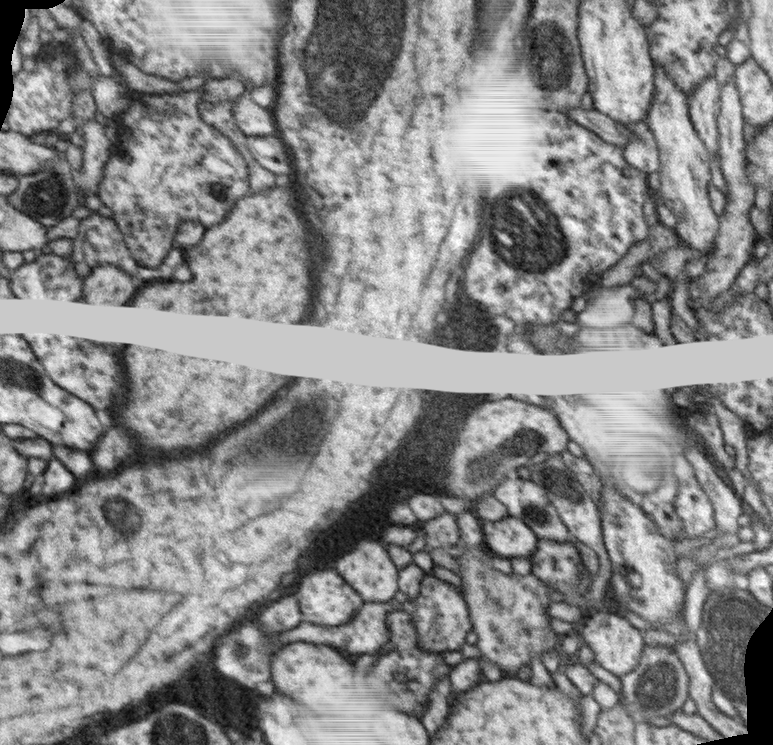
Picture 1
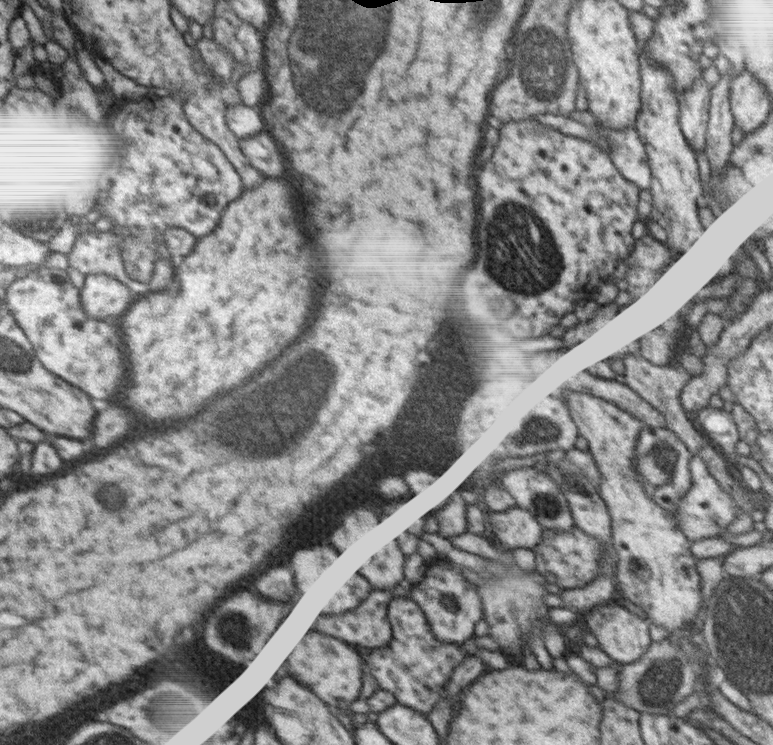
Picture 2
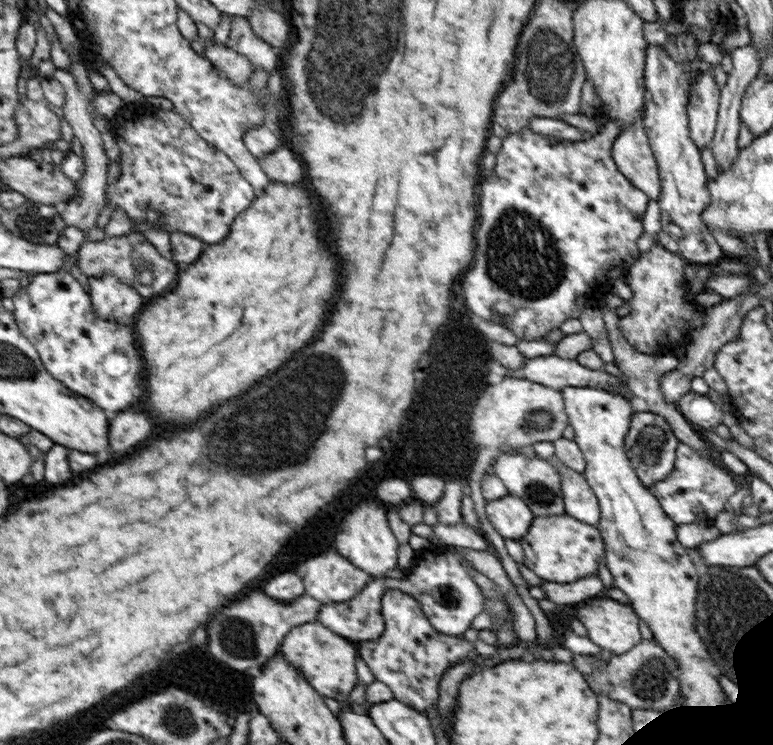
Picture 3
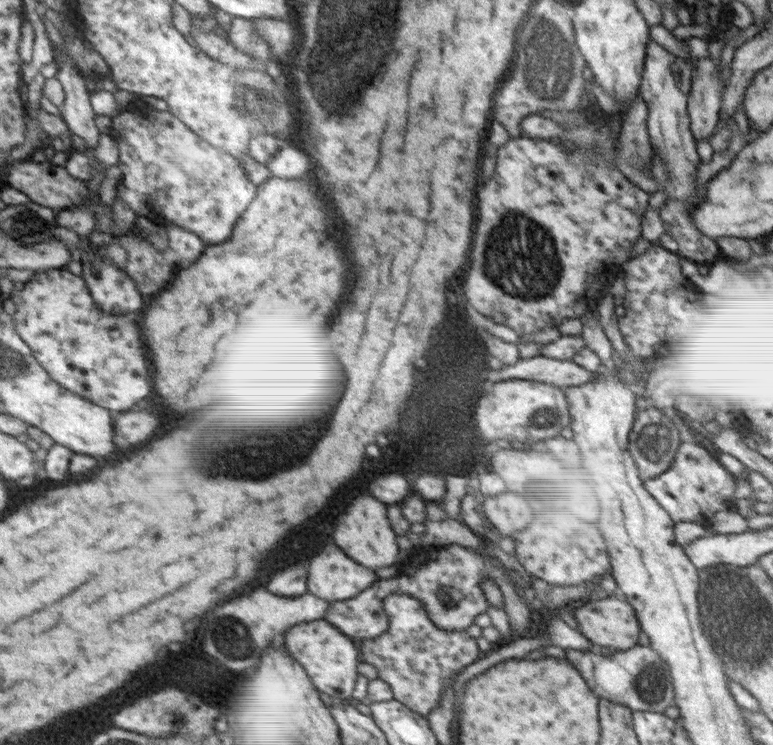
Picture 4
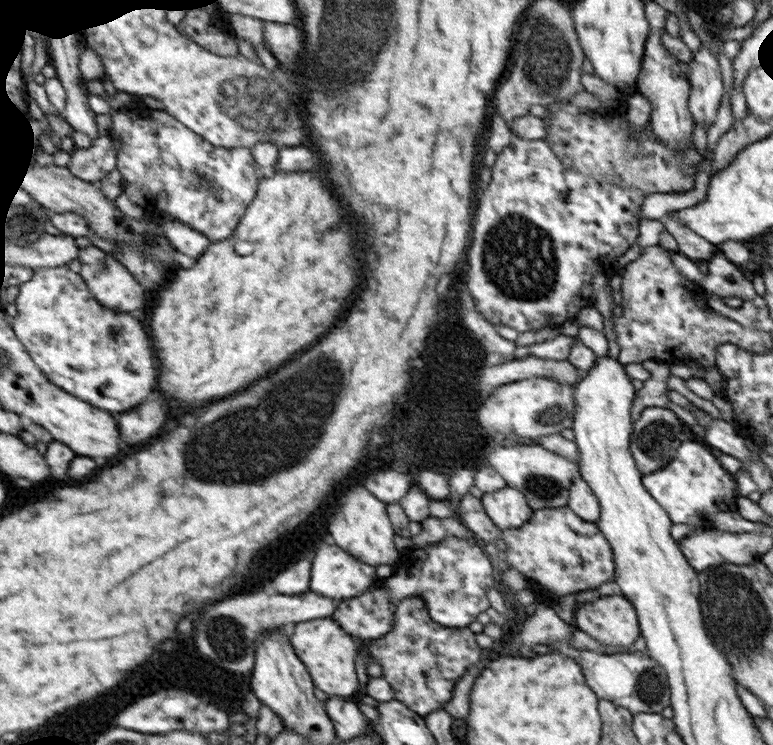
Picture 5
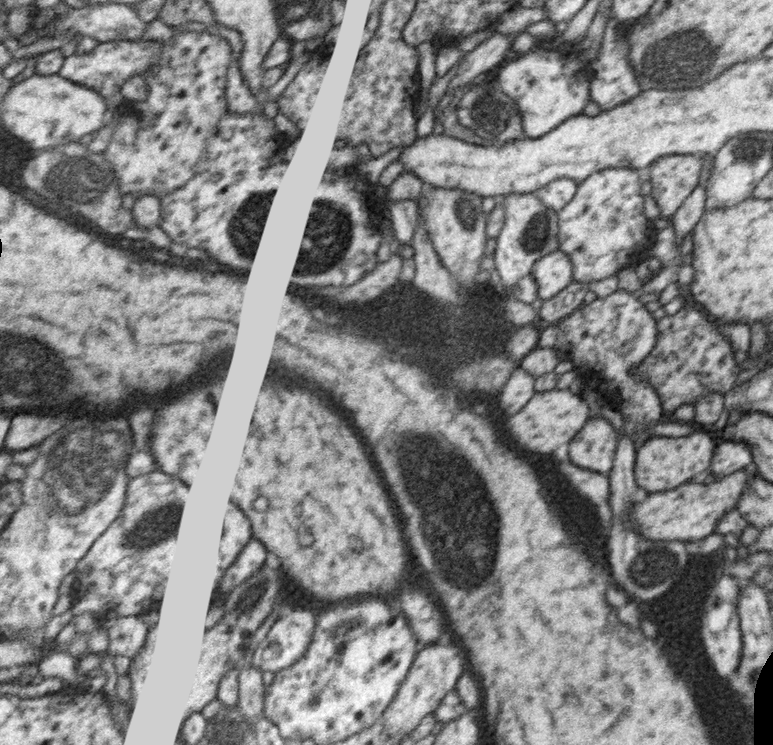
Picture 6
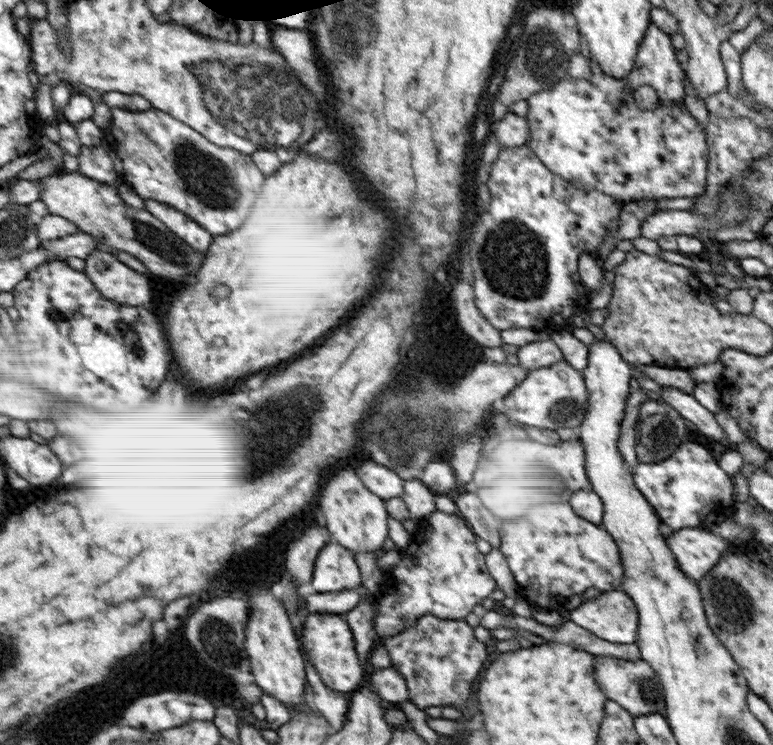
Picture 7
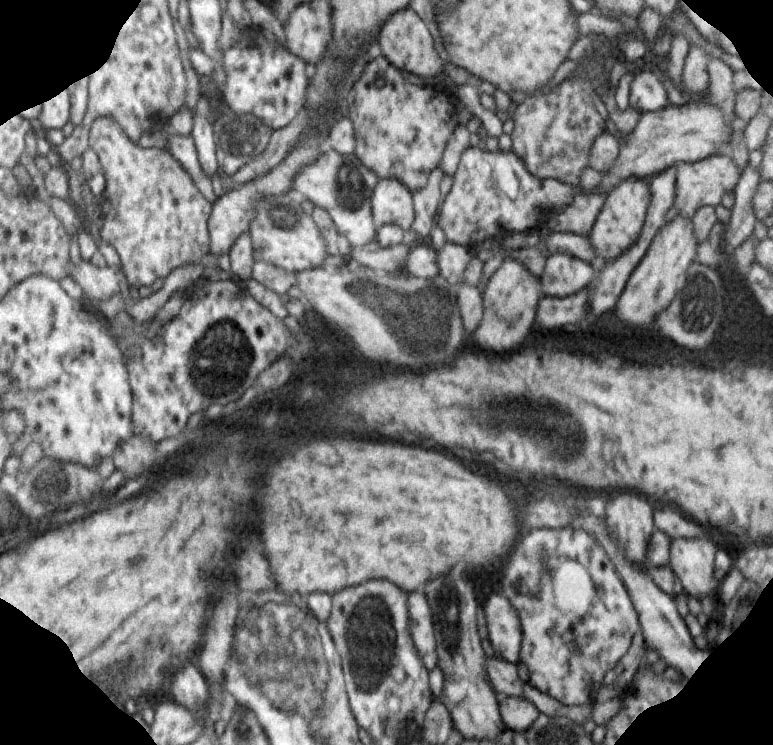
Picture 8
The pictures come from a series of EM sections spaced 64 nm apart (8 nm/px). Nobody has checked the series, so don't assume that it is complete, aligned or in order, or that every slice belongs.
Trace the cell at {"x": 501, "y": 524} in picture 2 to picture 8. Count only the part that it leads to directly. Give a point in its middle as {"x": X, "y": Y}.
{"x": 392, "y": 201}

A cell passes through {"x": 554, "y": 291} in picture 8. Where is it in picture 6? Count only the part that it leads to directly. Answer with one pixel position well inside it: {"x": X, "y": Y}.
{"x": 593, "y": 447}

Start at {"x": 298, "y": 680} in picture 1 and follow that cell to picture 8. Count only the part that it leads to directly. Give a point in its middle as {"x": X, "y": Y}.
{"x": 617, "y": 227}

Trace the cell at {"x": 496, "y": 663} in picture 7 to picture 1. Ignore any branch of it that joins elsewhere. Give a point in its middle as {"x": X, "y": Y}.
{"x": 506, "y": 744}

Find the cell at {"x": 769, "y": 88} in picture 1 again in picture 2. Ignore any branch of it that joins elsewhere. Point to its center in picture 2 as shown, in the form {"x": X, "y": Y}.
{"x": 750, "y": 105}

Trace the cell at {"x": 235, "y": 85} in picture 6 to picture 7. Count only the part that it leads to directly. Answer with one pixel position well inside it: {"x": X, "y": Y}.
{"x": 632, "y": 215}

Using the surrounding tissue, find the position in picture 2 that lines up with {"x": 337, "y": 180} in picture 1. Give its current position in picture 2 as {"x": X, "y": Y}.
{"x": 327, "y": 184}

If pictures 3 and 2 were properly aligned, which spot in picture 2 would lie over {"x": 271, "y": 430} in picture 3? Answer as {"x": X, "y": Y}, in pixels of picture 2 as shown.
{"x": 263, "y": 422}

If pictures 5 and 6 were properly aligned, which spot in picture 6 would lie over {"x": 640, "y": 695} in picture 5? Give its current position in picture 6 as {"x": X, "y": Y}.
{"x": 754, "y": 158}

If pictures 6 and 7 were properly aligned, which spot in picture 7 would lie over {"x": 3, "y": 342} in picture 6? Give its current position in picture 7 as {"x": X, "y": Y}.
{"x": 376, "y": 4}

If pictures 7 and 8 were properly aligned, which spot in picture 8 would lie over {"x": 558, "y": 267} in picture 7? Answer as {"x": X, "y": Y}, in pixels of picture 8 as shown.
{"x": 191, "y": 322}

